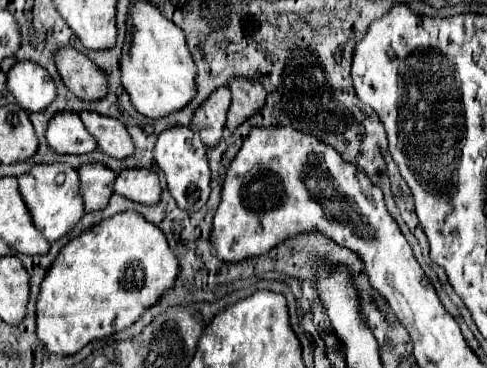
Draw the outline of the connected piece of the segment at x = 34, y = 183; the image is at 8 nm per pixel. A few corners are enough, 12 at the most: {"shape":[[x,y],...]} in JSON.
{"shape":[[68,163],[18,177],[36,229],[58,241],[84,217]]}

